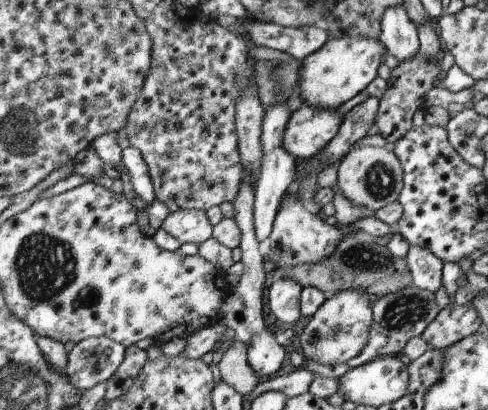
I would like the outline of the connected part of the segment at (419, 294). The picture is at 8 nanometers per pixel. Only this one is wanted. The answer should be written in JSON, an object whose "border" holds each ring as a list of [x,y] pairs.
{"border":[[[413,284],[395,293],[388,293],[371,302],[373,312],[372,326],[369,339],[360,354],[348,360],[344,364],[321,365],[310,360],[305,361],[308,369],[314,375],[328,377],[338,381],[354,367],[374,360],[376,357],[387,357],[390,354],[398,354],[406,346],[406,343],[414,337],[420,337],[426,327],[438,316],[440,312],[435,301],[435,294],[429,290],[419,289]]]}

